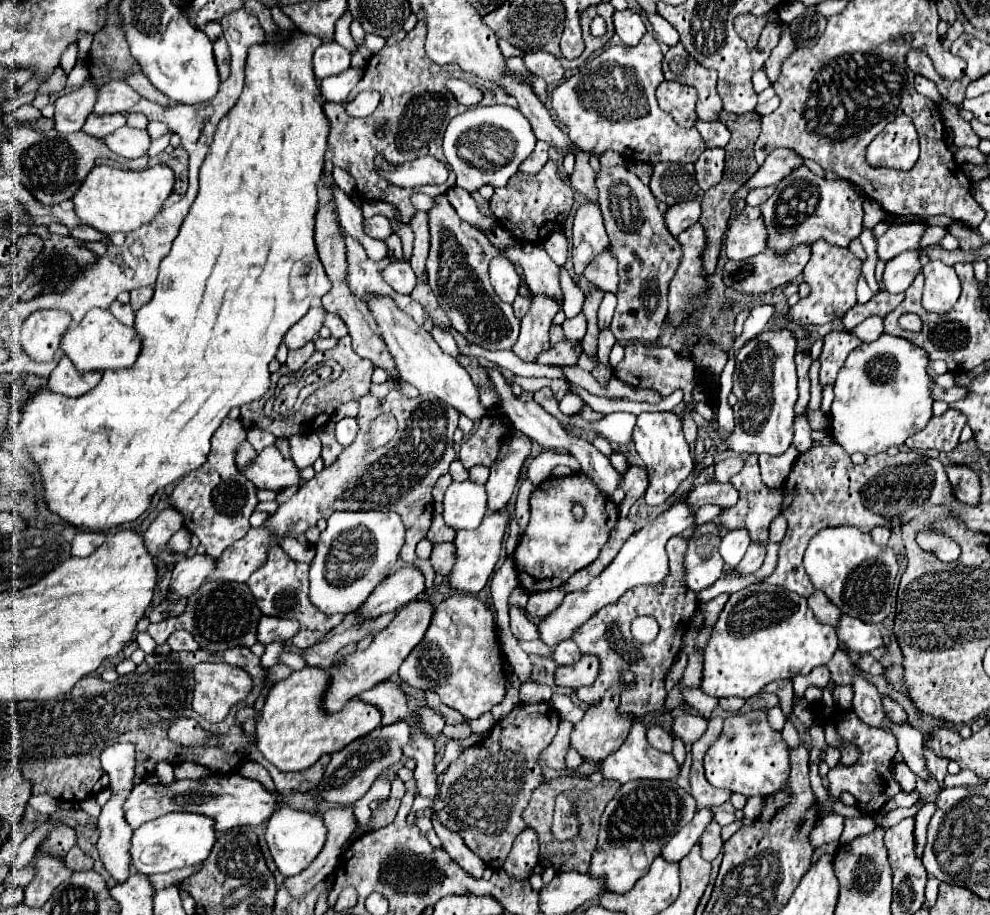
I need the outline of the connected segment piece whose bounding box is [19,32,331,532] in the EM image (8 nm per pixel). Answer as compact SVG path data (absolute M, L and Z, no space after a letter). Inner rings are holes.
M295 32L295 34L289 34L283 44L267 42L267 44L253 46L249 50L247 66L245 66L245 88L237 104L233 106L233 110L219 122L211 150L201 166L199 194L179 230L179 236L173 240L171 252L161 262L155 294L135 314L135 330L143 338L143 346L141 346L141 354L137 362L123 370L105 370L101 382L79 398L67 398L51 390L37 390L21 408L23 414L19 424L19 436L23 438L23 448L29 460L35 462L39 468L43 498L47 508L55 512L63 522L69 522L83 532L105 532L113 526L133 522L149 508L149 502L159 488L165 488L167 484L179 480L187 472L203 466L211 450L211 436L219 428L221 420L229 414L233 406L259 400L269 390L267 366L275 358L285 332L307 314L313 300L319 300L323 294L329 292L331 282L323 270L321 260L315 256L315 242L313 242L313 218L317 212L317 182L323 176L323 158L329 148L327 144L329 122L323 112L323 106L315 98L317 84L315 84L311 58L317 46L321 46L319 36Z

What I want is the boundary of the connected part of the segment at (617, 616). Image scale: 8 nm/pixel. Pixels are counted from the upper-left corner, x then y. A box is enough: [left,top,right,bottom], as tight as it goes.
[573,536,699,720]

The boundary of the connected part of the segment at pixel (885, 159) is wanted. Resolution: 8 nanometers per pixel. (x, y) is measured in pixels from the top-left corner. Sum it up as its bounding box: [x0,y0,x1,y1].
[867,116,917,171]

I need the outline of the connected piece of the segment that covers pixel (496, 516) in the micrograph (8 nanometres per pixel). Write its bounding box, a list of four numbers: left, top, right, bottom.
[447,510,509,594]

